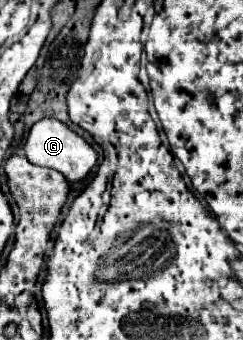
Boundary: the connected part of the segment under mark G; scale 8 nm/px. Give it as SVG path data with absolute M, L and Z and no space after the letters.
M50 117L34 123L34 127L30 129L28 139L24 143L24 153L26 153L26 157L34 165L60 171L68 181L80 181L80 179L84 179L96 167L96 163L98 163L98 153L94 151L94 147L84 137L80 137L78 133L74 133L62 121L50 119Z

